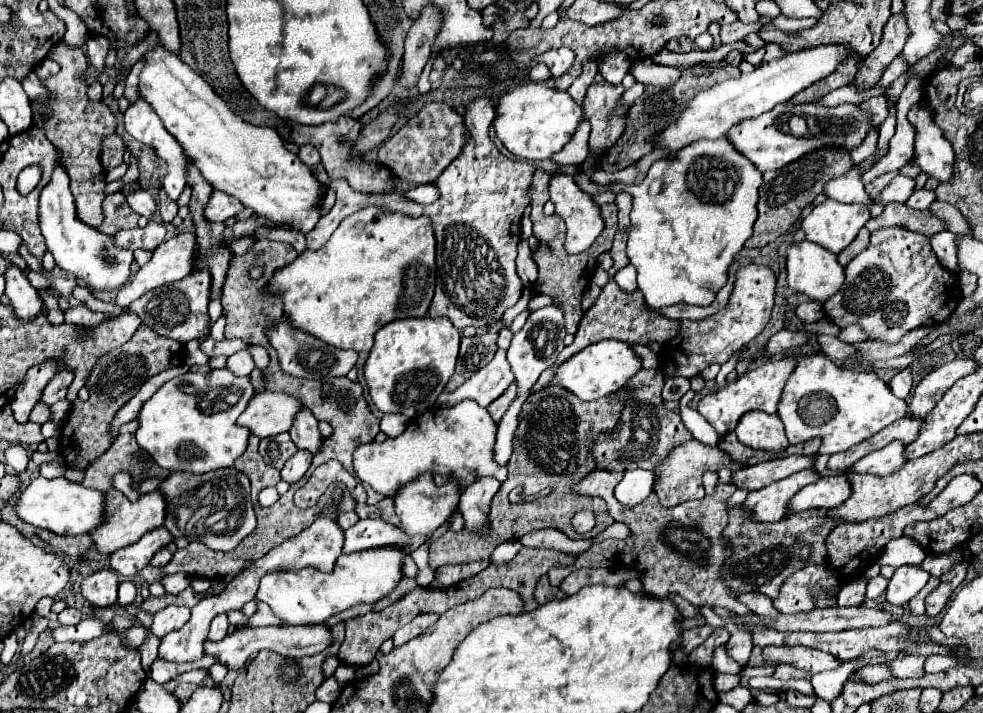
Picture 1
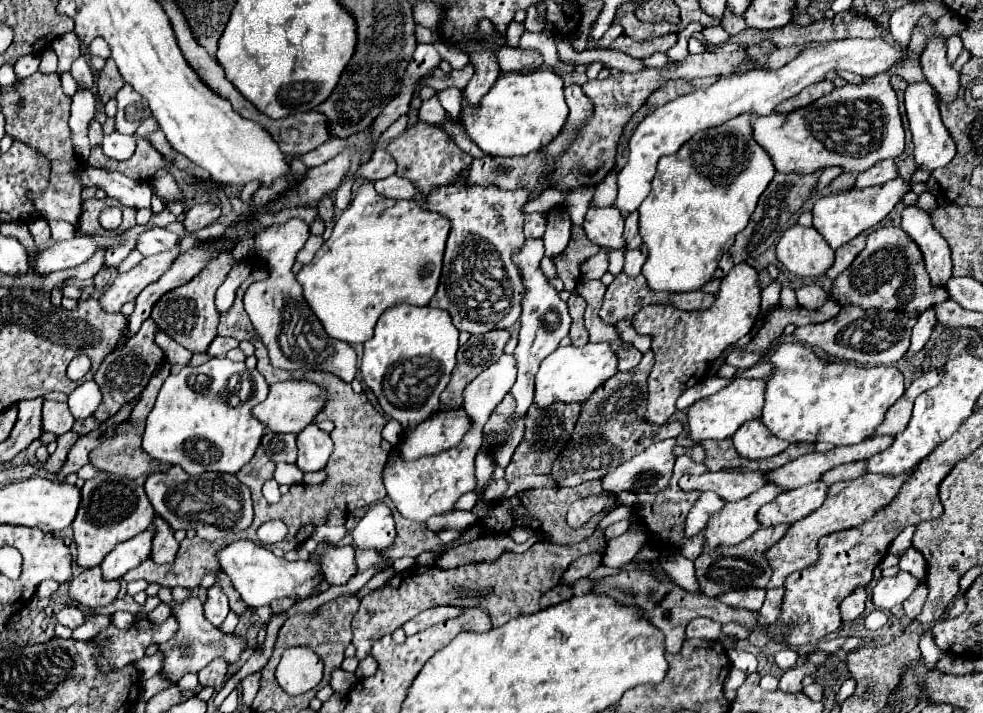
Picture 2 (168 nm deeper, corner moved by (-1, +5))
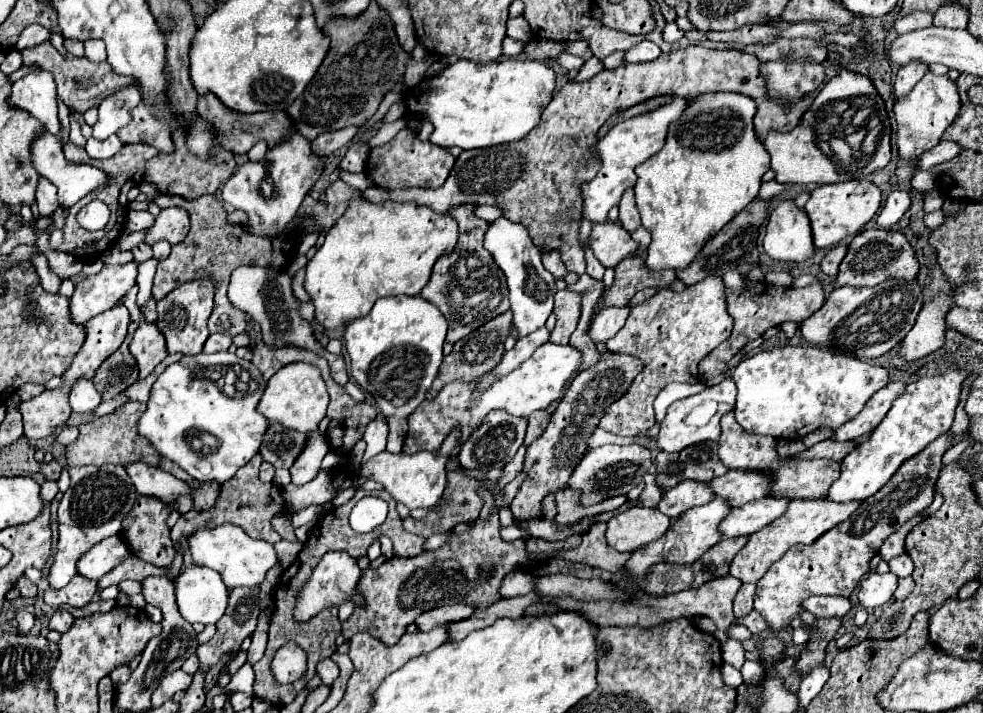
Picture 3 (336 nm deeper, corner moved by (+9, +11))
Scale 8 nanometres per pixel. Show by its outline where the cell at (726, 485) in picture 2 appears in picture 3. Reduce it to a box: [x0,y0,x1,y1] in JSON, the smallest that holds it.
[657,482,713,516]

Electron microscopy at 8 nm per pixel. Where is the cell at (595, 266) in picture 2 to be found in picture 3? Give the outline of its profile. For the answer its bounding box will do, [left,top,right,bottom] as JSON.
[363,46,765,274]

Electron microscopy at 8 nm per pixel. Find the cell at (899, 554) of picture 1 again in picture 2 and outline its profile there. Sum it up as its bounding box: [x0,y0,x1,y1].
[899,546,927,578]

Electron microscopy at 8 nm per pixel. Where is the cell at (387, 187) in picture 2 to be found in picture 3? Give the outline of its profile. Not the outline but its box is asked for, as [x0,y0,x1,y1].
[339,168,373,190]

